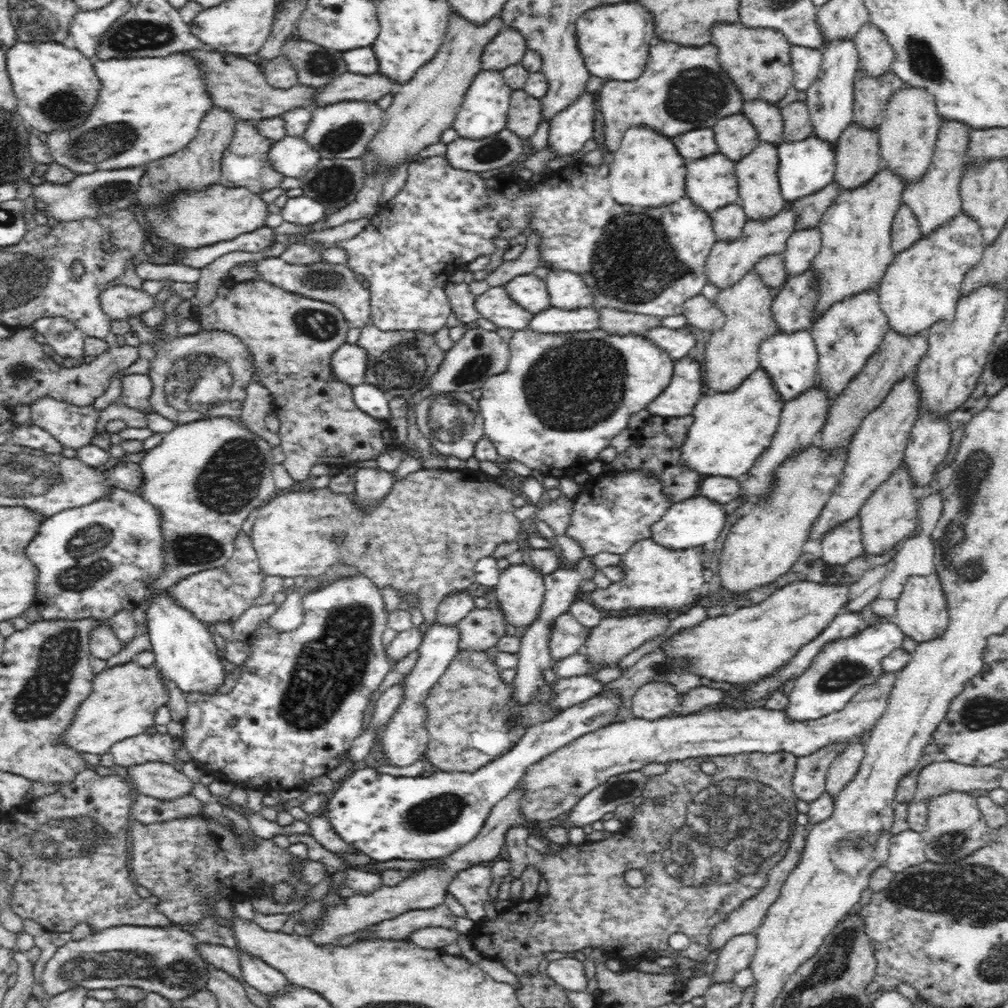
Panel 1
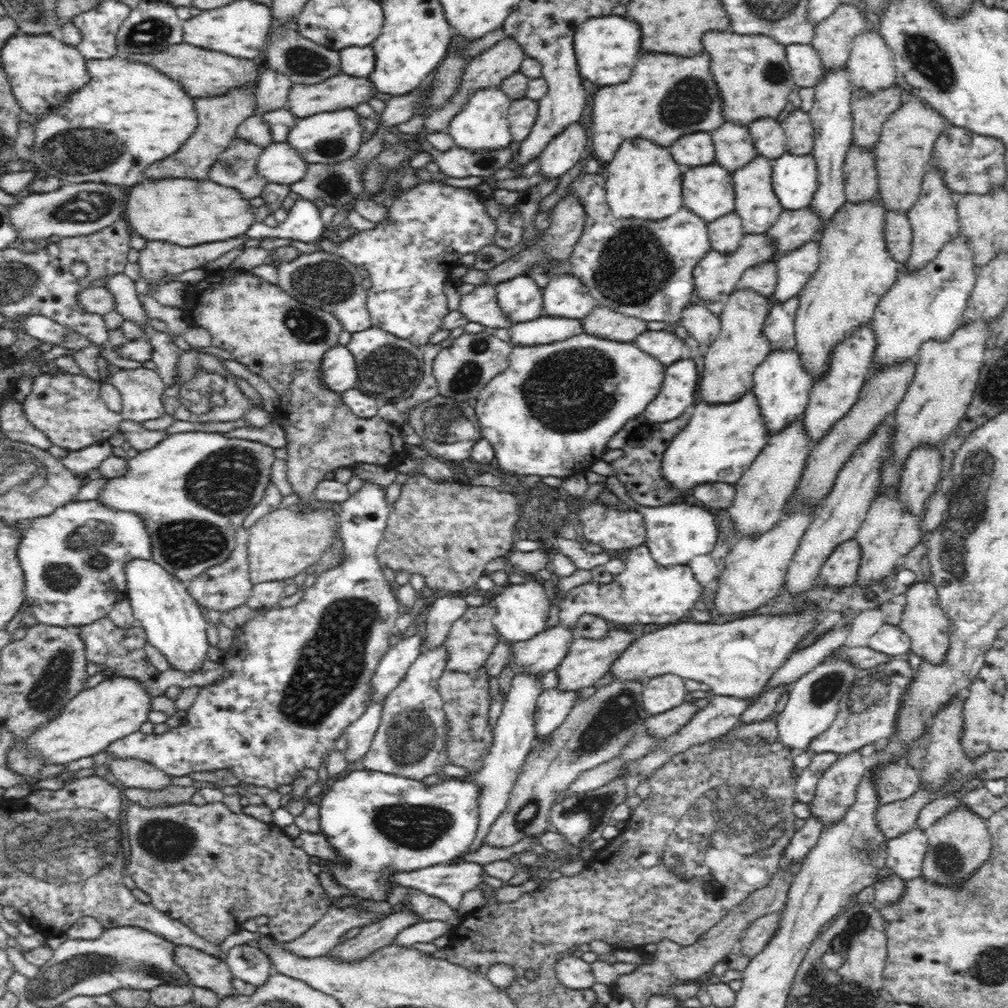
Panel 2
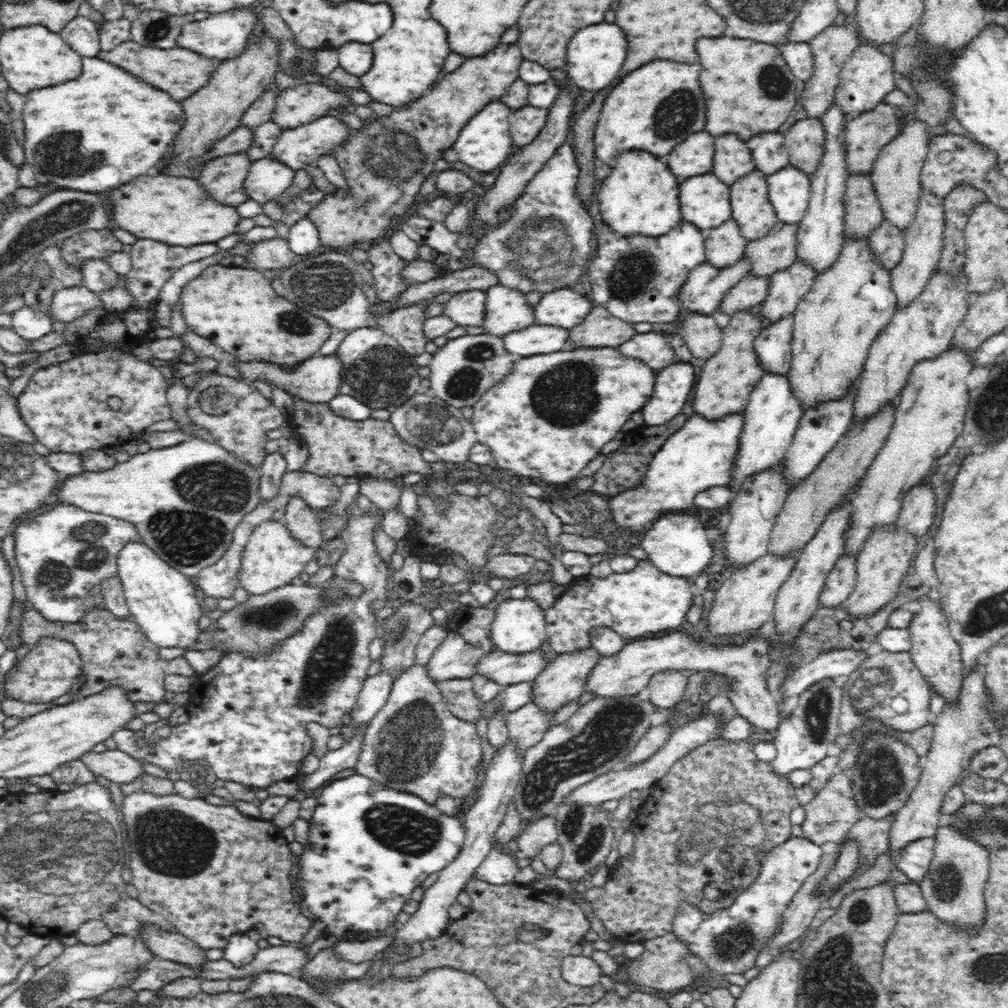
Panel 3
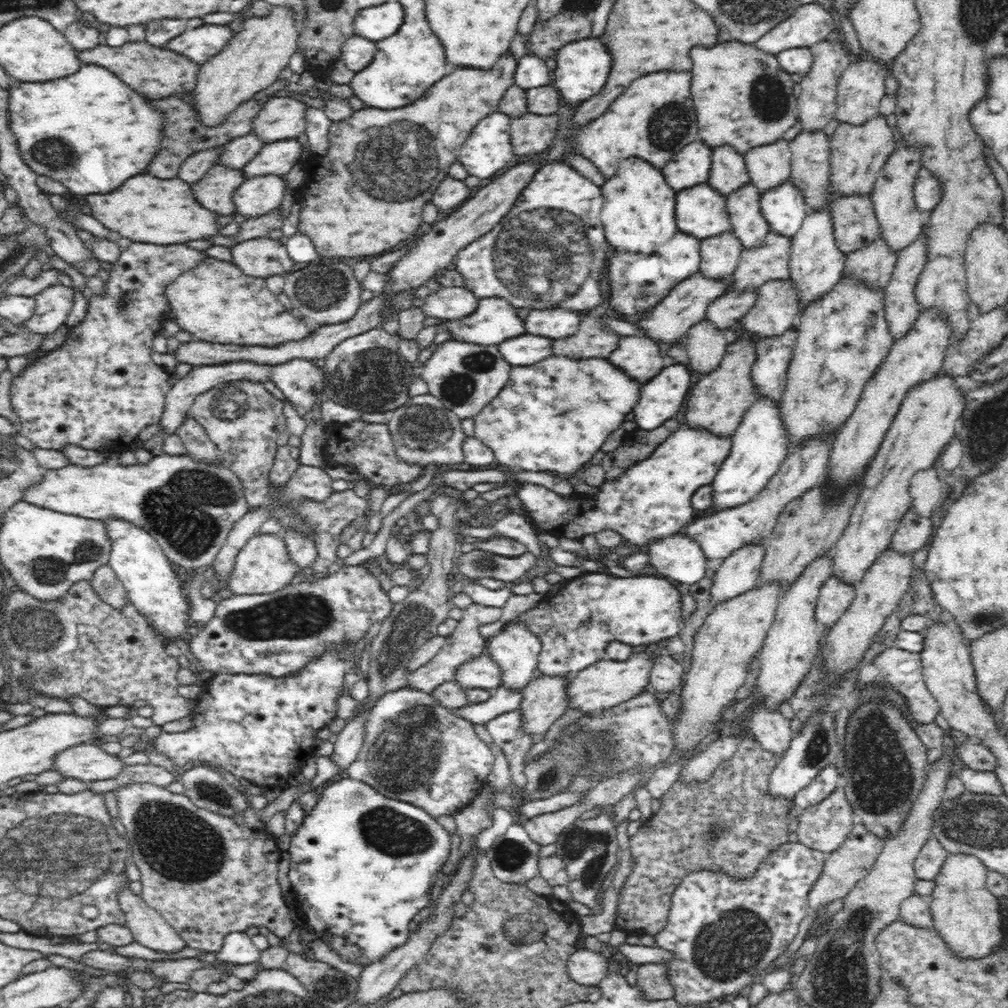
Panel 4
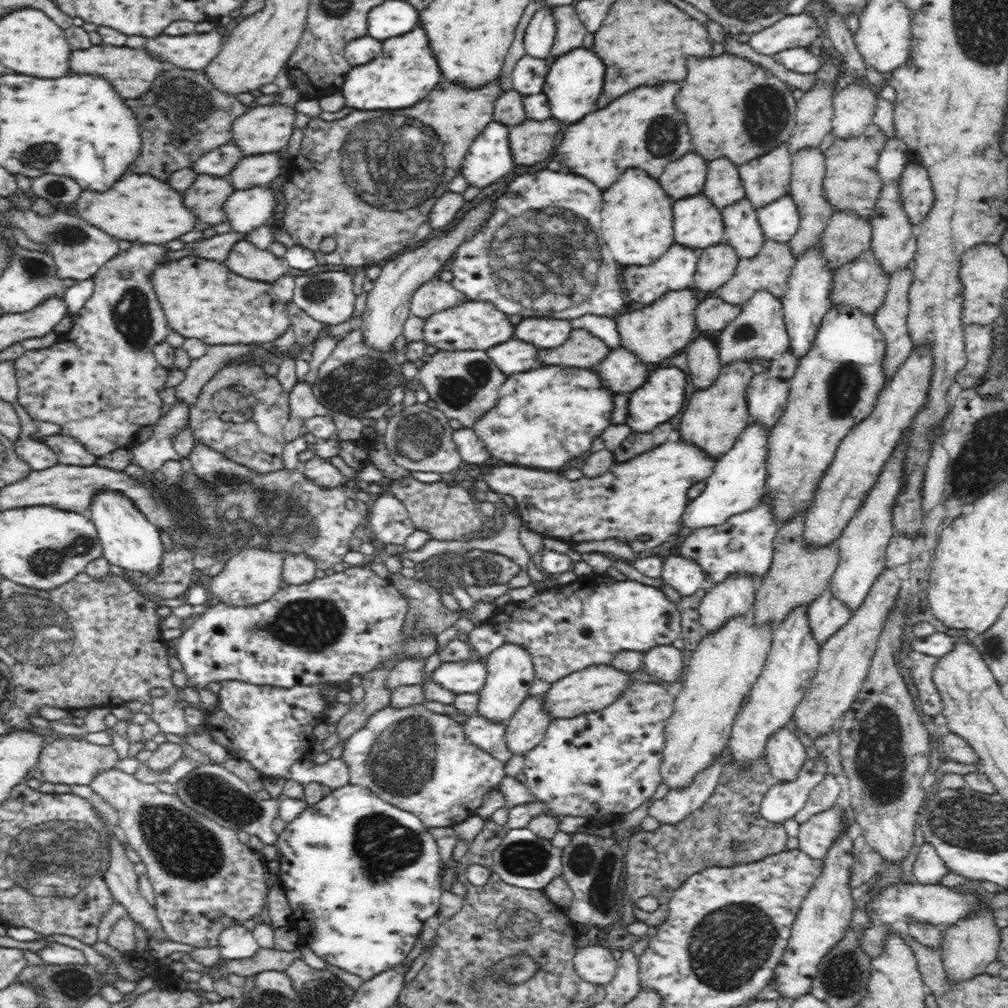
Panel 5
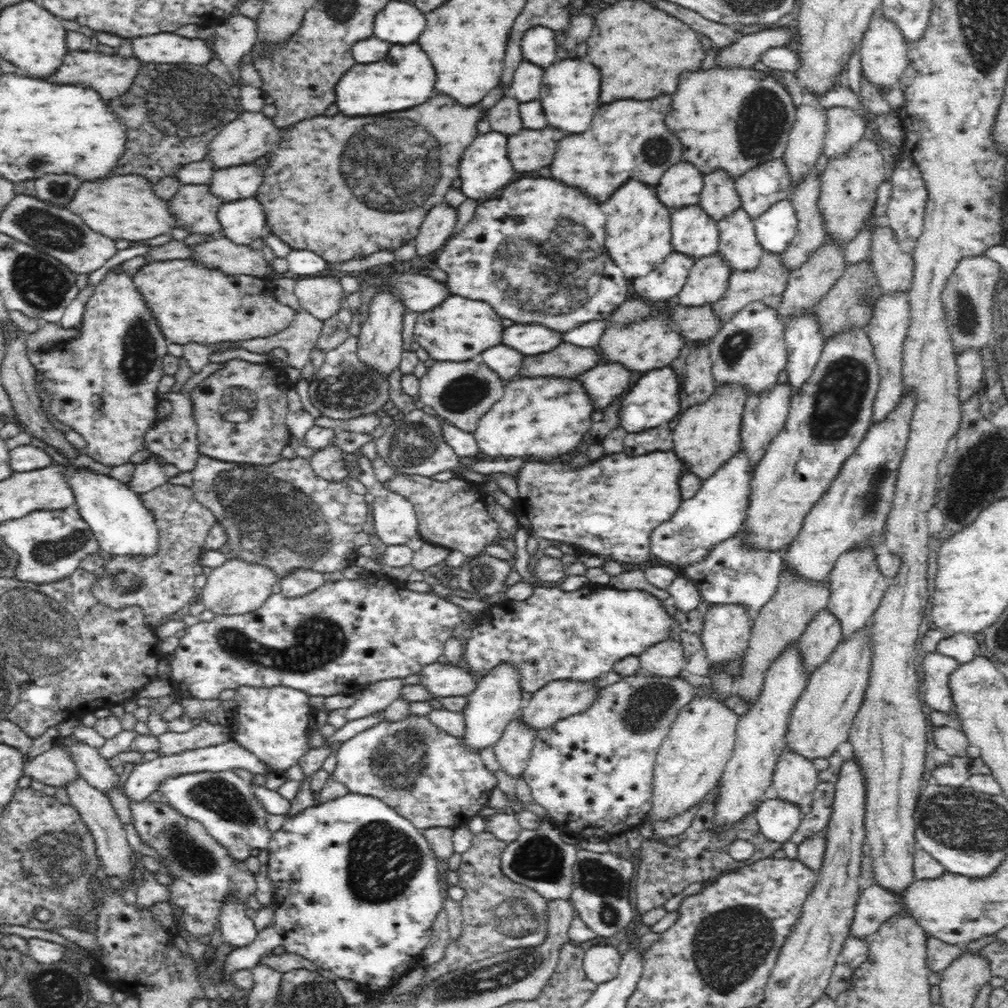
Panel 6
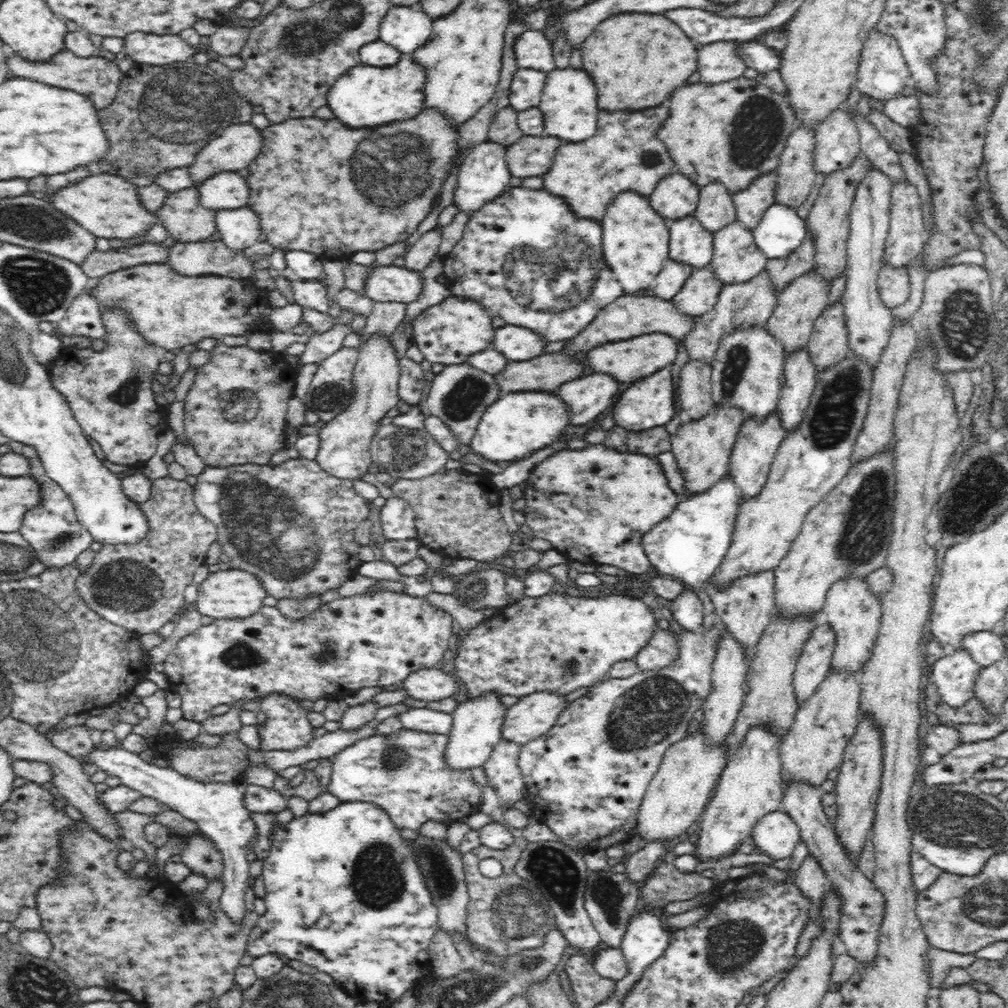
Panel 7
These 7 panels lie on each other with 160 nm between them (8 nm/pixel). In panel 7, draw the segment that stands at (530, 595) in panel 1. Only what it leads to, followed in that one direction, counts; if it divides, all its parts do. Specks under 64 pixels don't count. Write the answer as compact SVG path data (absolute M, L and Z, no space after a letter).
M490 692L480 694L479 698L468 698L460 703L452 712L452 728L449 732L449 741L445 748L445 762L448 768L455 770L476 769L490 758L492 750L500 742L501 726L505 718L506 706L500 700L501 694Z

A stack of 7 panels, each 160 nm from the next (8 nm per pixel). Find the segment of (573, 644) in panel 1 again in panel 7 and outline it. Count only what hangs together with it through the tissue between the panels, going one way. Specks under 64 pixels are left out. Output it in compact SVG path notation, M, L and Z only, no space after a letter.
M441 668L412 672L403 682L403 688L414 700L437 701L459 692L456 690L456 681Z

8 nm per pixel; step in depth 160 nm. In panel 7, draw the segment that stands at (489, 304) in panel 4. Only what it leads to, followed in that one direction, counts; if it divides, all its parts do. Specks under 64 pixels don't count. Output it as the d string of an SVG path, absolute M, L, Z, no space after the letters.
M451 294L416 316L414 340L428 362L443 365L466 363L469 356L486 350L492 344L495 332L492 318L492 314L480 302Z

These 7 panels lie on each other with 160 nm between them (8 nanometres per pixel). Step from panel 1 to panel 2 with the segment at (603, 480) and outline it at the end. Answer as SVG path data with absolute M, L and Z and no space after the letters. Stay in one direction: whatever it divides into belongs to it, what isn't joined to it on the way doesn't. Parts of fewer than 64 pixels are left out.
M597 500L582 506L575 514L578 521L582 523L582 537L594 544L597 544L602 550L617 554L645 544L646 528L644 518L636 509L617 509Z

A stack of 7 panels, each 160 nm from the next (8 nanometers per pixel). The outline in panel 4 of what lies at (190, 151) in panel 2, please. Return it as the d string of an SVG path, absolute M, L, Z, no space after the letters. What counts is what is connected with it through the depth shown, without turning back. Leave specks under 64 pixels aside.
M282 5L272 7L265 17L252 17L242 24L242 30L234 34L234 40L228 43L219 54L208 59L208 62L199 66L199 75L194 90L192 105L196 106L196 113L204 126L218 126L224 122L228 114L235 111L243 102L252 99L252 96L276 82L280 72L289 65L292 54L299 48L298 31L296 31L295 18L292 10Z

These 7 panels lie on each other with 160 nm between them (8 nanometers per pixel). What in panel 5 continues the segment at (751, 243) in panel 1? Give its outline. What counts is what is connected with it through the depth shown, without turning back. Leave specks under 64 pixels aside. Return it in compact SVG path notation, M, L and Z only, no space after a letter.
M694 287L672 290L651 305L615 316L621 346L634 352L647 364L656 364L674 356L674 352L686 348L698 333L695 310L702 298Z

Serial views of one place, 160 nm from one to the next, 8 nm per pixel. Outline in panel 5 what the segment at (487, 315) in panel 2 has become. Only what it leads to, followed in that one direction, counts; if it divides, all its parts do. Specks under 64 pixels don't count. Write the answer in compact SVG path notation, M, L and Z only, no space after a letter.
M430 279L416 289L411 300L411 314L420 318L428 318L431 314L448 310L470 301L464 293L442 279Z

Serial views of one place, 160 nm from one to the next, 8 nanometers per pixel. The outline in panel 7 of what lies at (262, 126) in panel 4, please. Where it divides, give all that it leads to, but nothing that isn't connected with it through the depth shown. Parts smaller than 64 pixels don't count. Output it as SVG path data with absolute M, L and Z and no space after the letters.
M249 120L248 122L237 122L227 126L223 133L216 138L210 139L200 152L195 156L195 161L188 166L189 176L192 178L193 186L198 187L207 178L220 172L238 171L246 168L257 157L263 146L262 130L258 129Z

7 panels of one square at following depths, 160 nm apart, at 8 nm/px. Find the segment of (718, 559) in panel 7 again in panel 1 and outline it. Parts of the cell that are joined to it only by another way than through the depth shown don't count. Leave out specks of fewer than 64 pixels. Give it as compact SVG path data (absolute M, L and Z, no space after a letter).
M809 329L794 330L792 333L776 330L776 334L764 338L759 346L759 361L761 367L770 375L778 395L785 403L804 394L817 382L819 356L813 336Z

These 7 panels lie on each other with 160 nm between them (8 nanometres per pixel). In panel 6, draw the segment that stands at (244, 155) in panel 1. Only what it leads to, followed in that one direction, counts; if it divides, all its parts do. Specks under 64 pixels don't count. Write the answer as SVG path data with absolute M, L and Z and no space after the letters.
M184 184L170 200L170 212L188 232L216 235L221 229L217 214L223 204L224 200L213 196L209 185Z

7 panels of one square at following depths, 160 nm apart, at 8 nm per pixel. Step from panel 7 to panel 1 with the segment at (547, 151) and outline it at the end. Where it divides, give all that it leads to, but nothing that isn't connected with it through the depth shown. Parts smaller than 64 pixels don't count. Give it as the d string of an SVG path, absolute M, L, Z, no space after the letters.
M523 89L513 90L510 108L507 113L507 129L523 139L528 138L528 136L532 136L532 134L536 132L538 124L540 124L540 120L542 120L540 99L530 96Z

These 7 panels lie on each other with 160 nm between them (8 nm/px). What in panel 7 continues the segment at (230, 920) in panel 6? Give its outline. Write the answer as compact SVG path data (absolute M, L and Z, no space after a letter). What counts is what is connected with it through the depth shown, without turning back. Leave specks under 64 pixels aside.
M98 746L92 749L84 764L94 764L106 774L117 776L121 784L128 786L143 796L156 798L165 808L175 810L184 818L196 822L197 828L213 841L221 852L224 861L224 892L220 898L220 909L225 911L237 926L248 914L245 906L246 892L249 888L250 862L246 859L248 850L259 839L259 829L244 804L246 785L243 782L200 782L188 776L182 776L171 767L158 766L154 762L146 763L134 754L119 747Z

